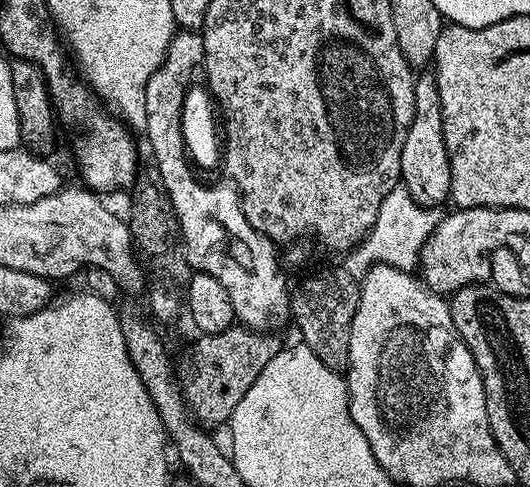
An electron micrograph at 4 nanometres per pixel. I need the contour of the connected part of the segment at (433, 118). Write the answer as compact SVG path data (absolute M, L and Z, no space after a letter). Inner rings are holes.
M421 71L415 81L414 118L410 122L410 130L406 130L406 142L402 142L400 180L415 204L436 210L443 200L447 201L452 195L450 162L442 130L442 102L438 82L431 71Z

